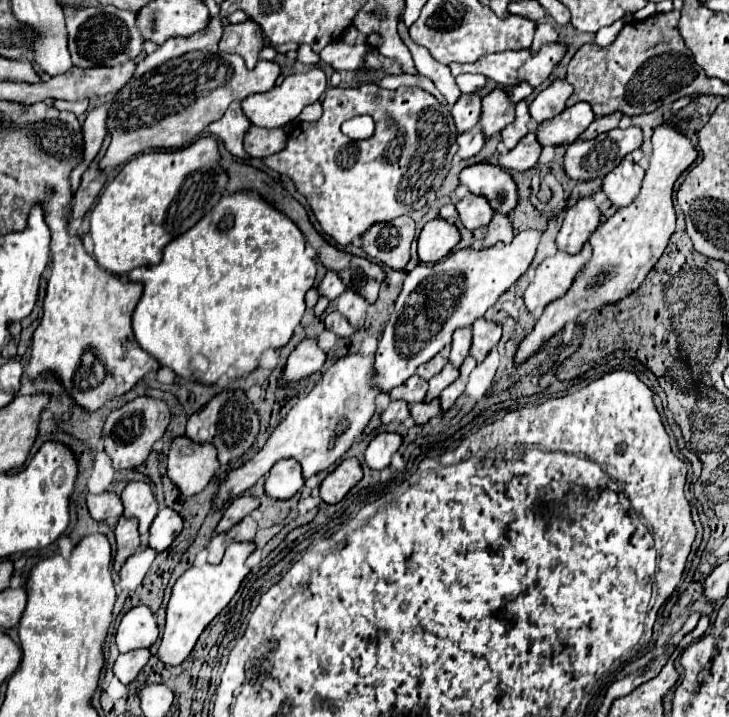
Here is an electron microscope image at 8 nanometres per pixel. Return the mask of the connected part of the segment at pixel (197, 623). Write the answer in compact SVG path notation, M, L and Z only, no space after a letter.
M255 542L233 544L227 548L221 564L191 566L177 578L177 582L173 586L173 594L167 604L167 624L165 624L161 646L157 652L157 656L163 664L175 666L175 664L181 664L189 656L197 638L205 630L205 626L231 602L231 598L239 590L243 578L249 574L249 566L245 564L245 560L253 554L253 550L255 550Z

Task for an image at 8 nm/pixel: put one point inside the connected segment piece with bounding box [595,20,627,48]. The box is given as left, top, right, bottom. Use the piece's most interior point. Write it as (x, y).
(605, 36)

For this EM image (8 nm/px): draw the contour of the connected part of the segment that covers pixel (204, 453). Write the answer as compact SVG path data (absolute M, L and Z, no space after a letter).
M187 436L175 438L167 456L167 476L183 496L201 492L219 468L213 444L197 444Z

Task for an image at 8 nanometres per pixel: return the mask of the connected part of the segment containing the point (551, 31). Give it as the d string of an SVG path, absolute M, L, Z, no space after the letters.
M539 24L537 26L531 50L537 50L537 46L543 46L545 42L557 42L557 32L555 32L555 28L551 24Z

